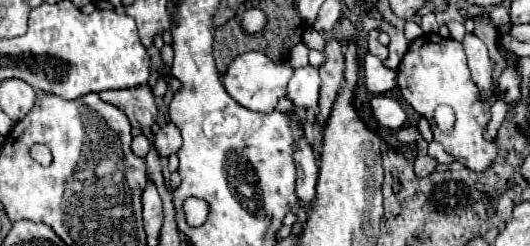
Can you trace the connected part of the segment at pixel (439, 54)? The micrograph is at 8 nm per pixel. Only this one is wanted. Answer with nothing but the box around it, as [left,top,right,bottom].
[397,34,497,172]

